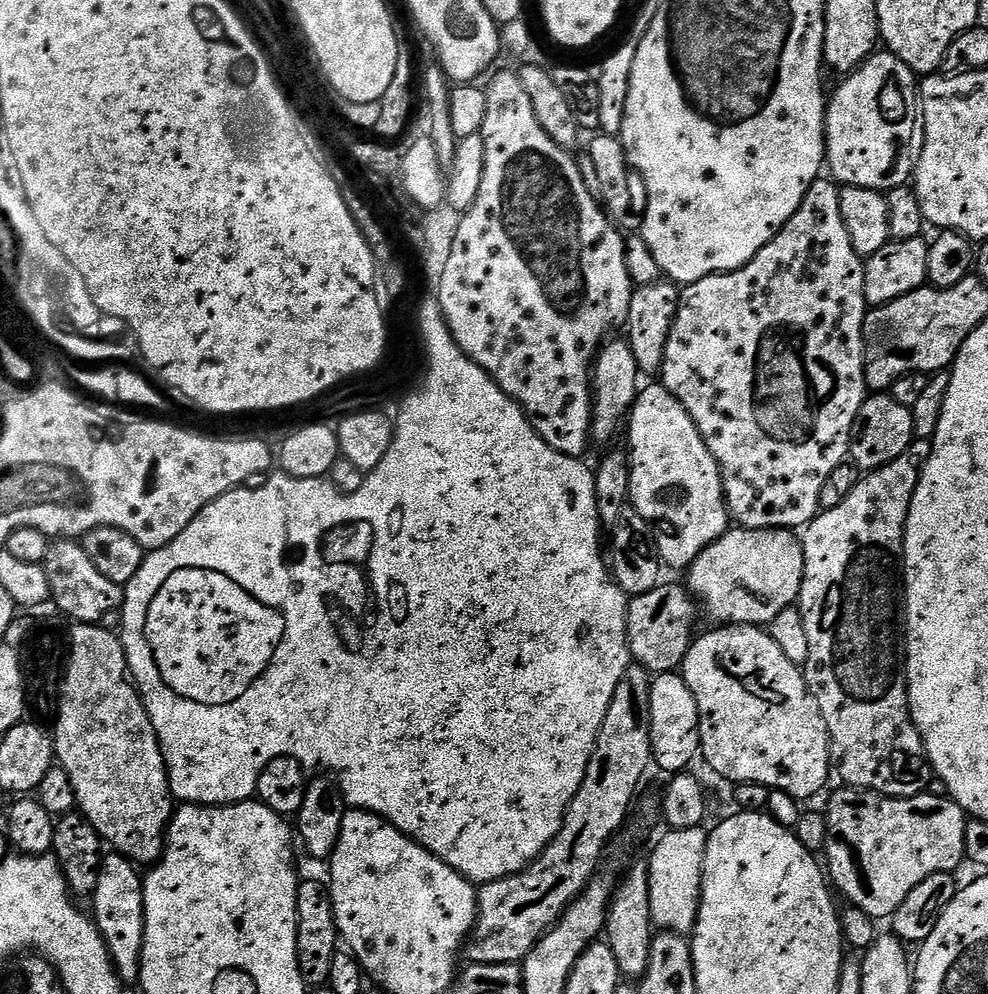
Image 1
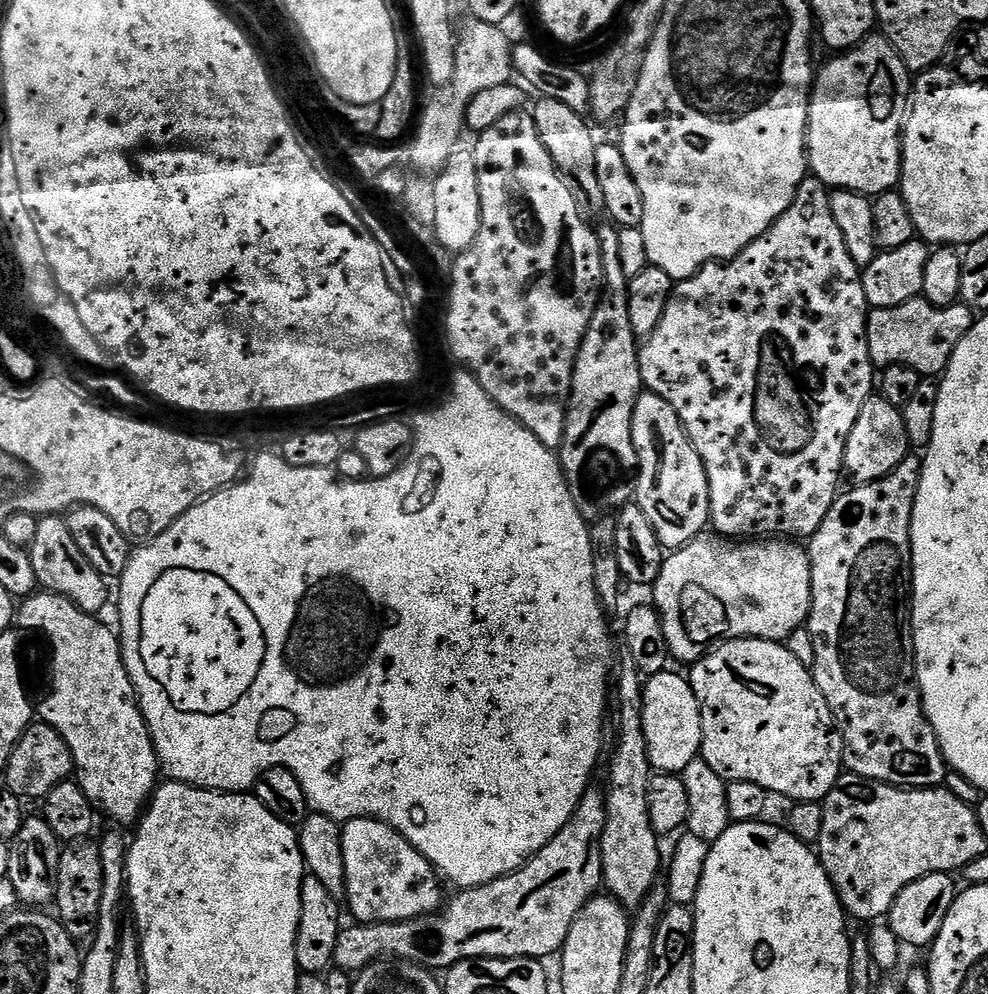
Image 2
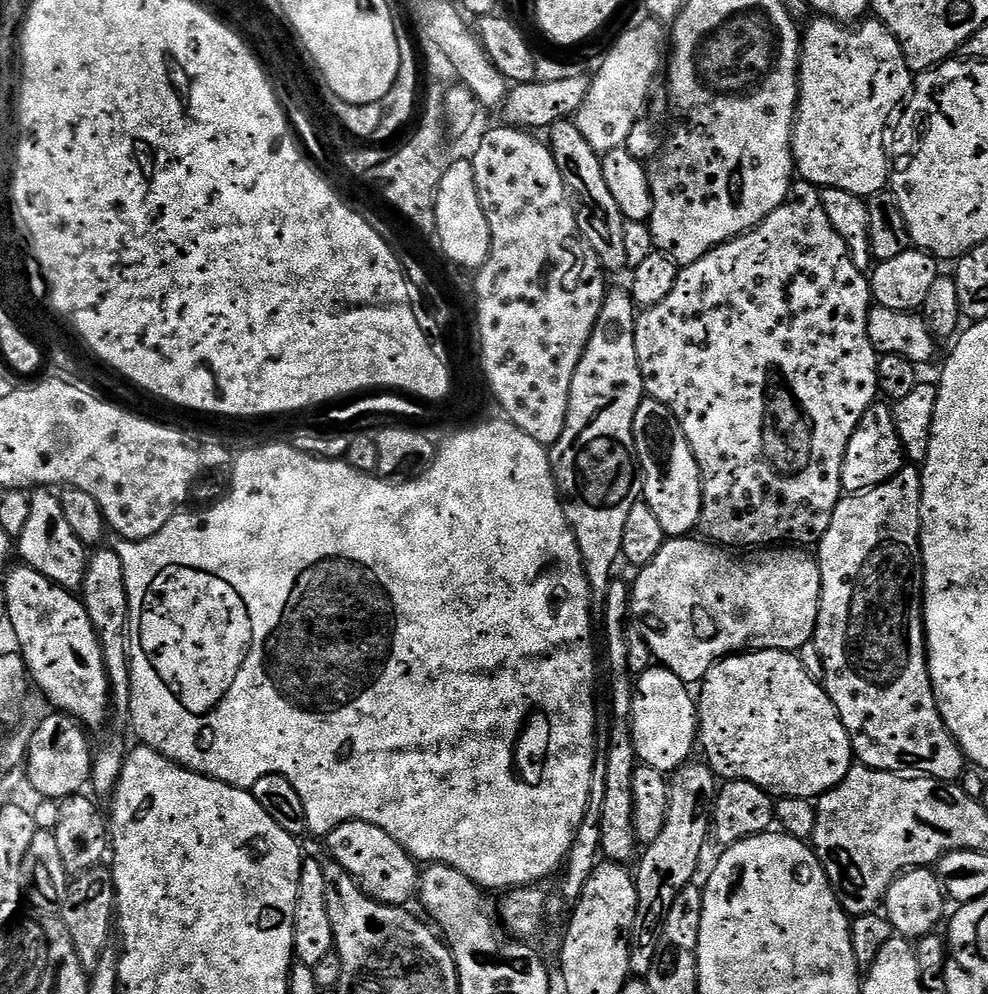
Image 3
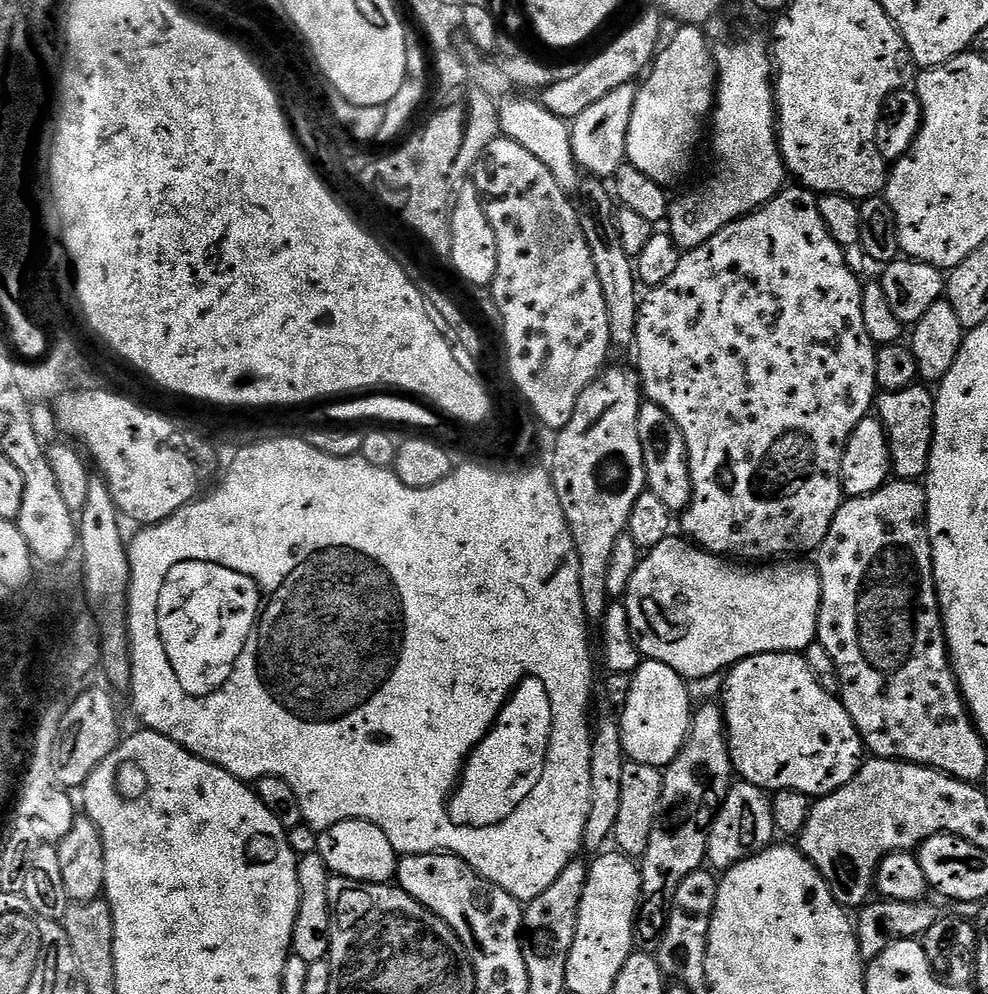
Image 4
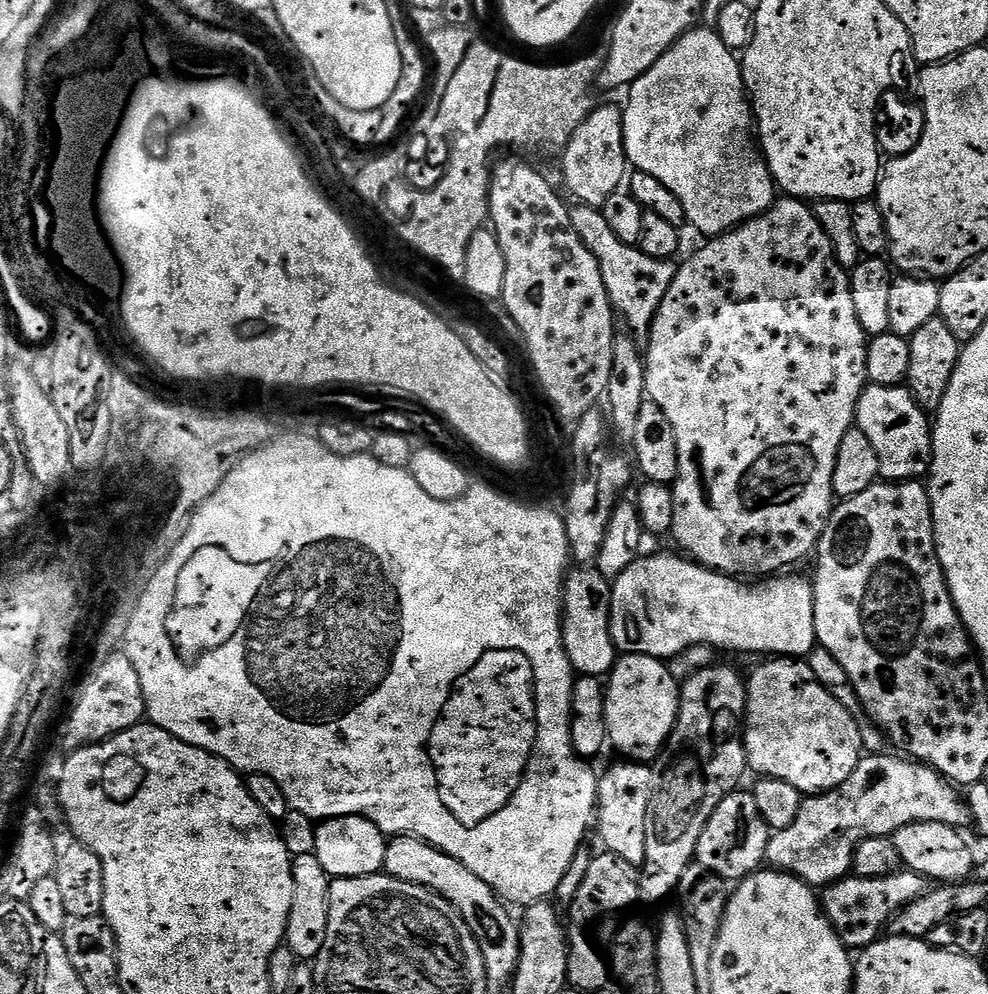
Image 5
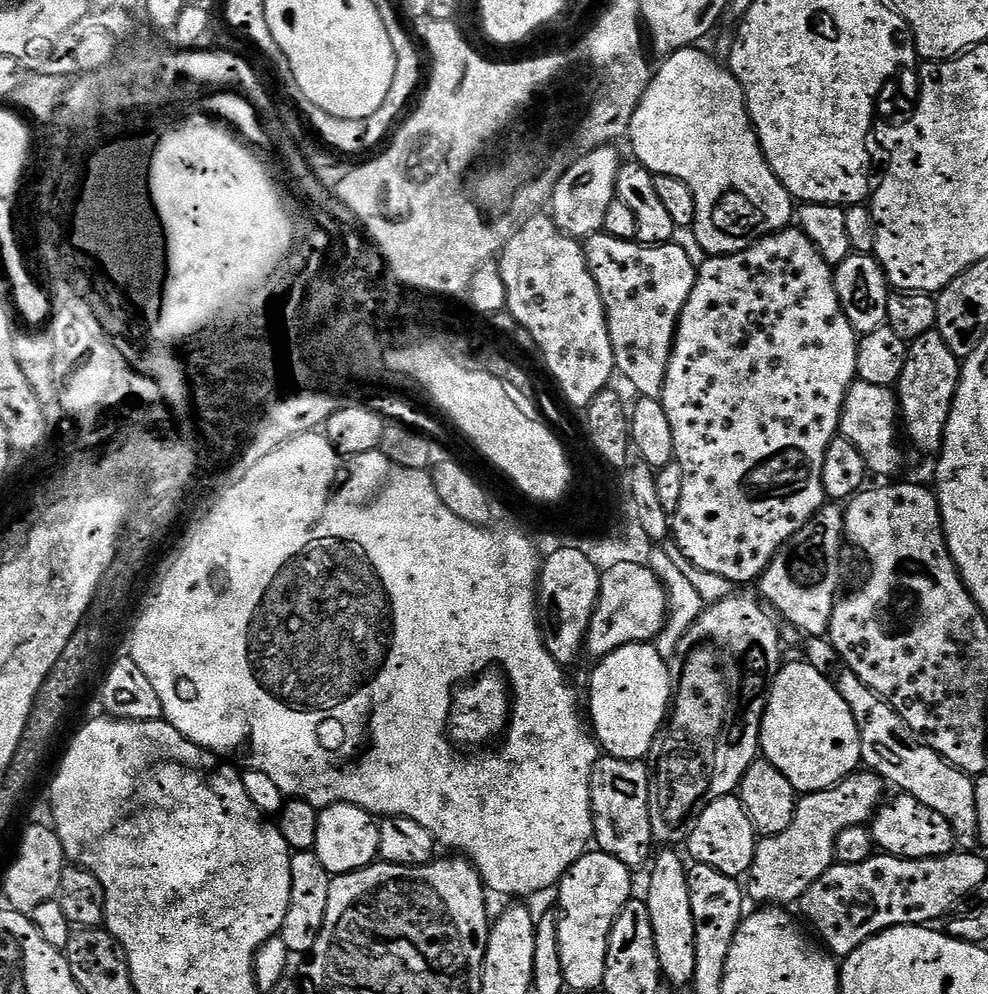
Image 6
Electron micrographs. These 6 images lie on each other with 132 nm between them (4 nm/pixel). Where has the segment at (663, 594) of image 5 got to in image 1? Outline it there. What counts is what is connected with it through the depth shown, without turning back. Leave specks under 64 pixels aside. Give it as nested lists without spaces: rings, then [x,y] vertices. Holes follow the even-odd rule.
[[[729,527],[687,569],[686,587],[702,605],[702,612],[716,626],[750,624],[767,626],[782,610],[793,607],[800,599],[800,587],[804,577],[804,545],[795,531],[787,528]]]

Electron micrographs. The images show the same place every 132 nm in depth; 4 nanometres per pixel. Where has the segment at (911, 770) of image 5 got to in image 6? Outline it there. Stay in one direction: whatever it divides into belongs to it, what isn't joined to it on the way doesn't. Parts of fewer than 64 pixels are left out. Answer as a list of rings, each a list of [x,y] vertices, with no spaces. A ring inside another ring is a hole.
[[[857,770],[833,788],[801,795],[790,826],[782,834],[763,837],[757,843],[752,868],[746,874],[747,899],[757,900],[760,906],[792,906],[800,901],[806,890],[832,867],[838,834],[850,826],[867,825],[875,817],[886,800],[884,788],[886,781],[875,772]]]

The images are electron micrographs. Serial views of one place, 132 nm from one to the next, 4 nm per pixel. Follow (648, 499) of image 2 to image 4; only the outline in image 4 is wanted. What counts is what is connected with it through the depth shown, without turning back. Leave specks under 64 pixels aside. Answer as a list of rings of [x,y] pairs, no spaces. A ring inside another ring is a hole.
[[[651,402],[640,405],[638,414],[638,438],[642,442],[644,469],[648,475],[647,491],[658,494],[659,500],[673,514],[683,513],[692,500],[692,479],[688,469],[688,447],[678,430],[678,426],[662,410],[662,406]]]

